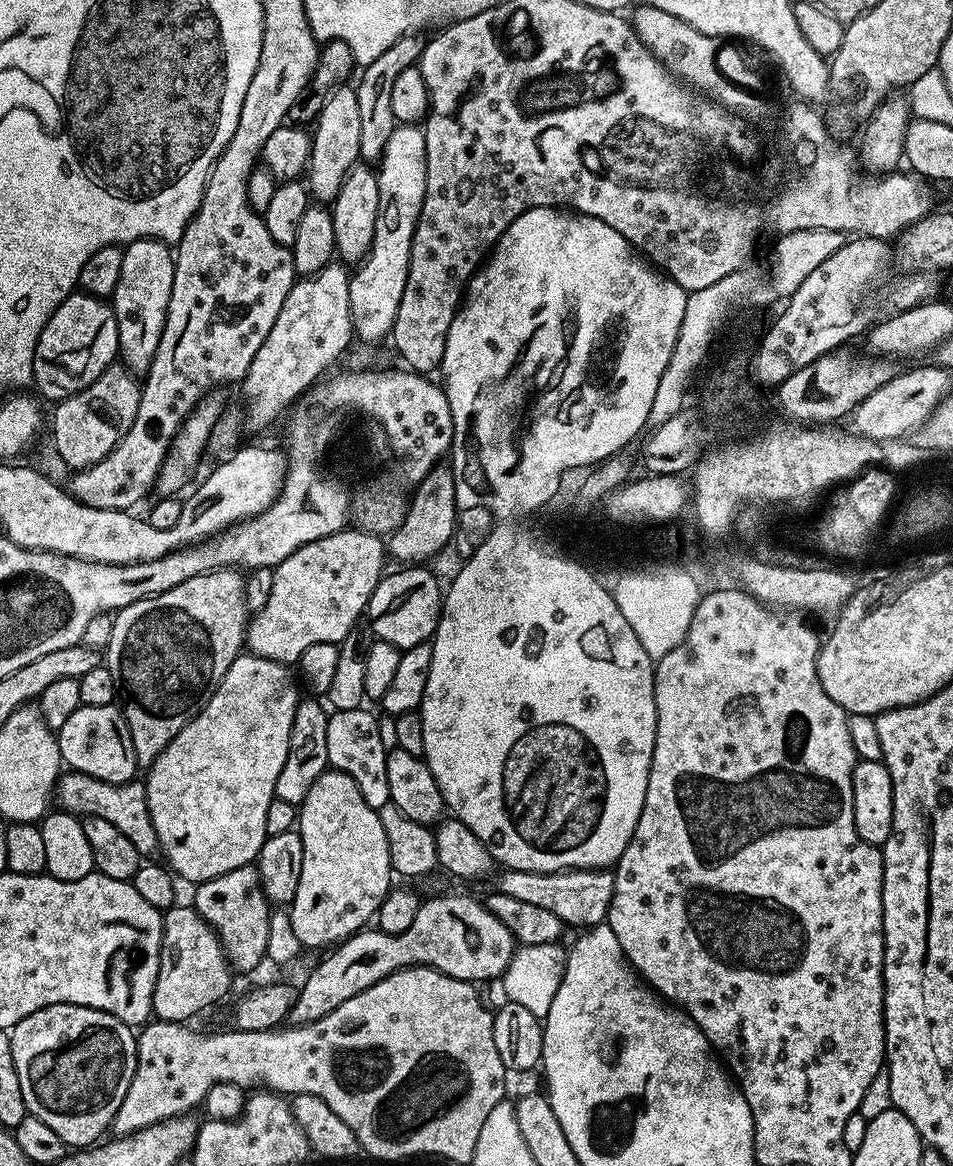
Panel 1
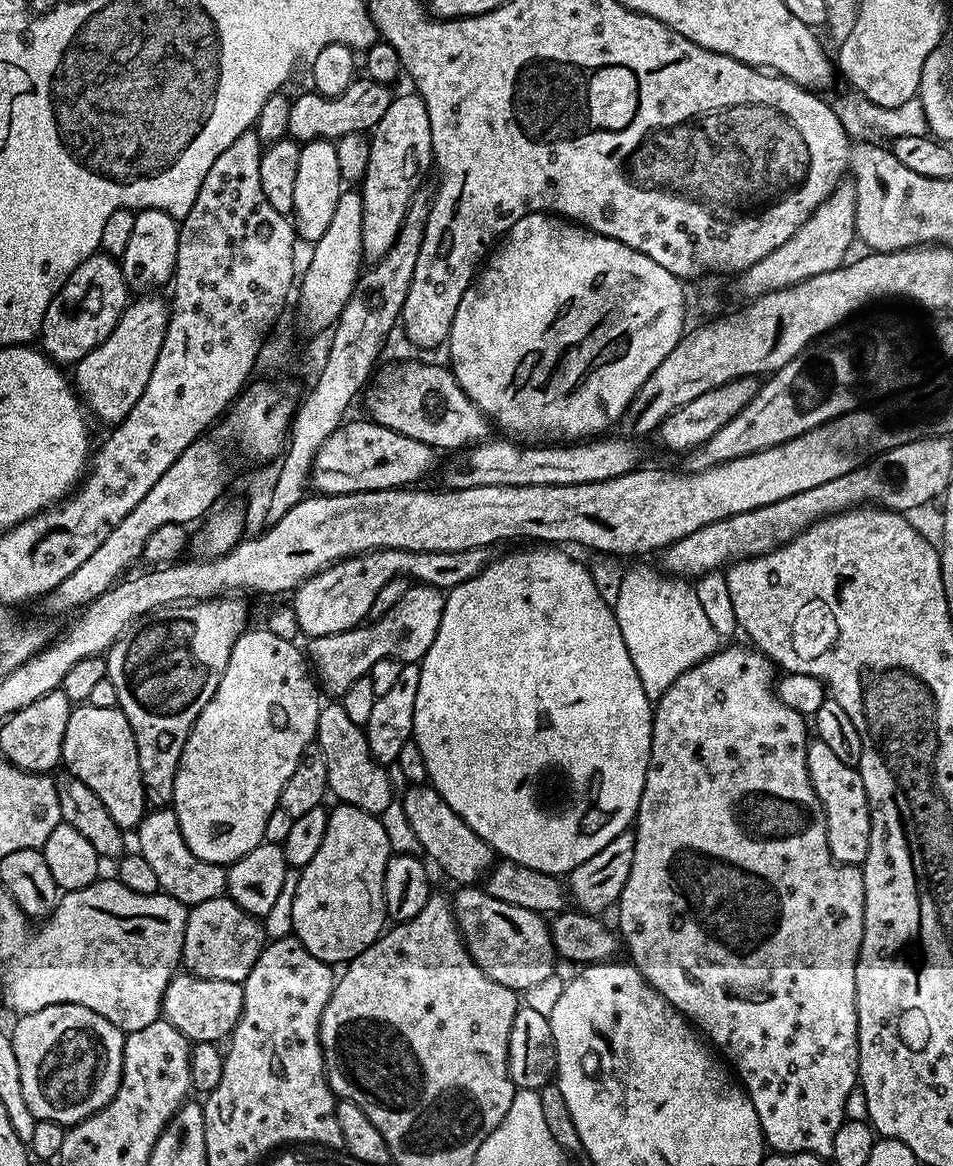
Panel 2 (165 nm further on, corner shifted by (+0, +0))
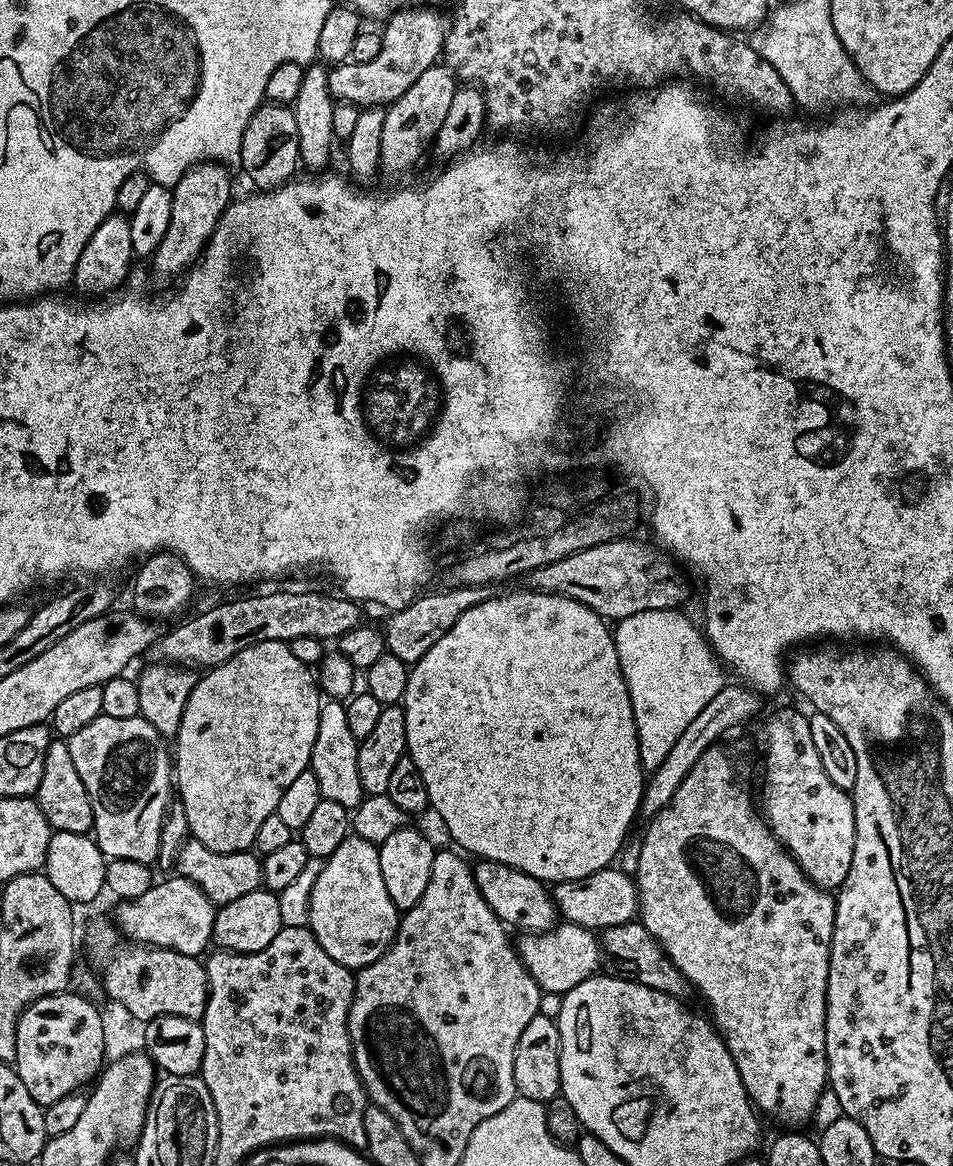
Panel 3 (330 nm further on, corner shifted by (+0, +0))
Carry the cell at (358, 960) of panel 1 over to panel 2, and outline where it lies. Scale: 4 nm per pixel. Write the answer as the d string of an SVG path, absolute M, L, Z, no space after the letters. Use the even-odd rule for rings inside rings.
M460 886L455 890L456 896L451 897L451 902L452 910L456 913L456 925L460 928L460 937L464 939L464 944L469 954L472 955L473 962L487 976L518 994L527 992L530 986L536 986L543 979L553 976L555 968L552 967L558 964L558 957L556 947L552 944L549 925L541 913L499 901L480 886Z

